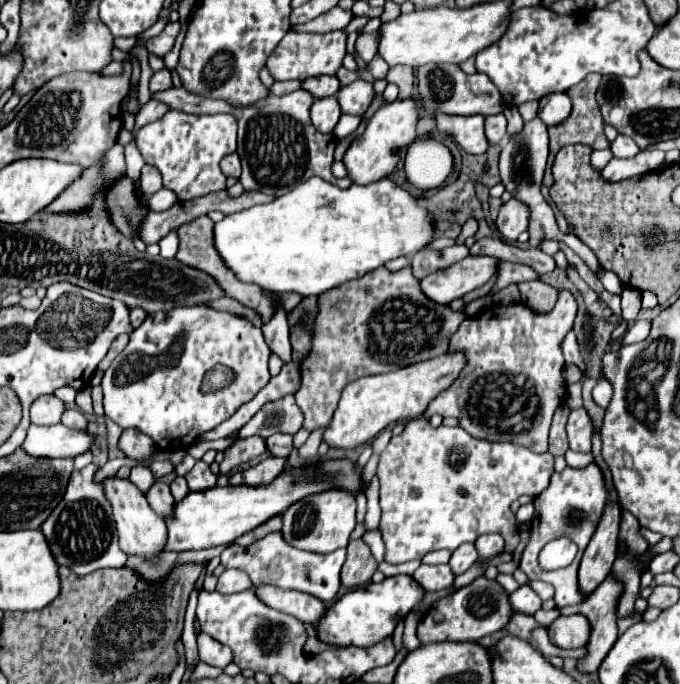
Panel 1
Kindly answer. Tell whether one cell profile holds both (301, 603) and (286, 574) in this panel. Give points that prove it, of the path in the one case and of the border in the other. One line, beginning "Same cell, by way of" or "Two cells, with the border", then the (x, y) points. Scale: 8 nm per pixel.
Two cells, with the border (254, 587), (273, 585), (283, 590), (301, 591), (314, 595), (314, 597), (318, 597), (318, 599), (325, 603)

